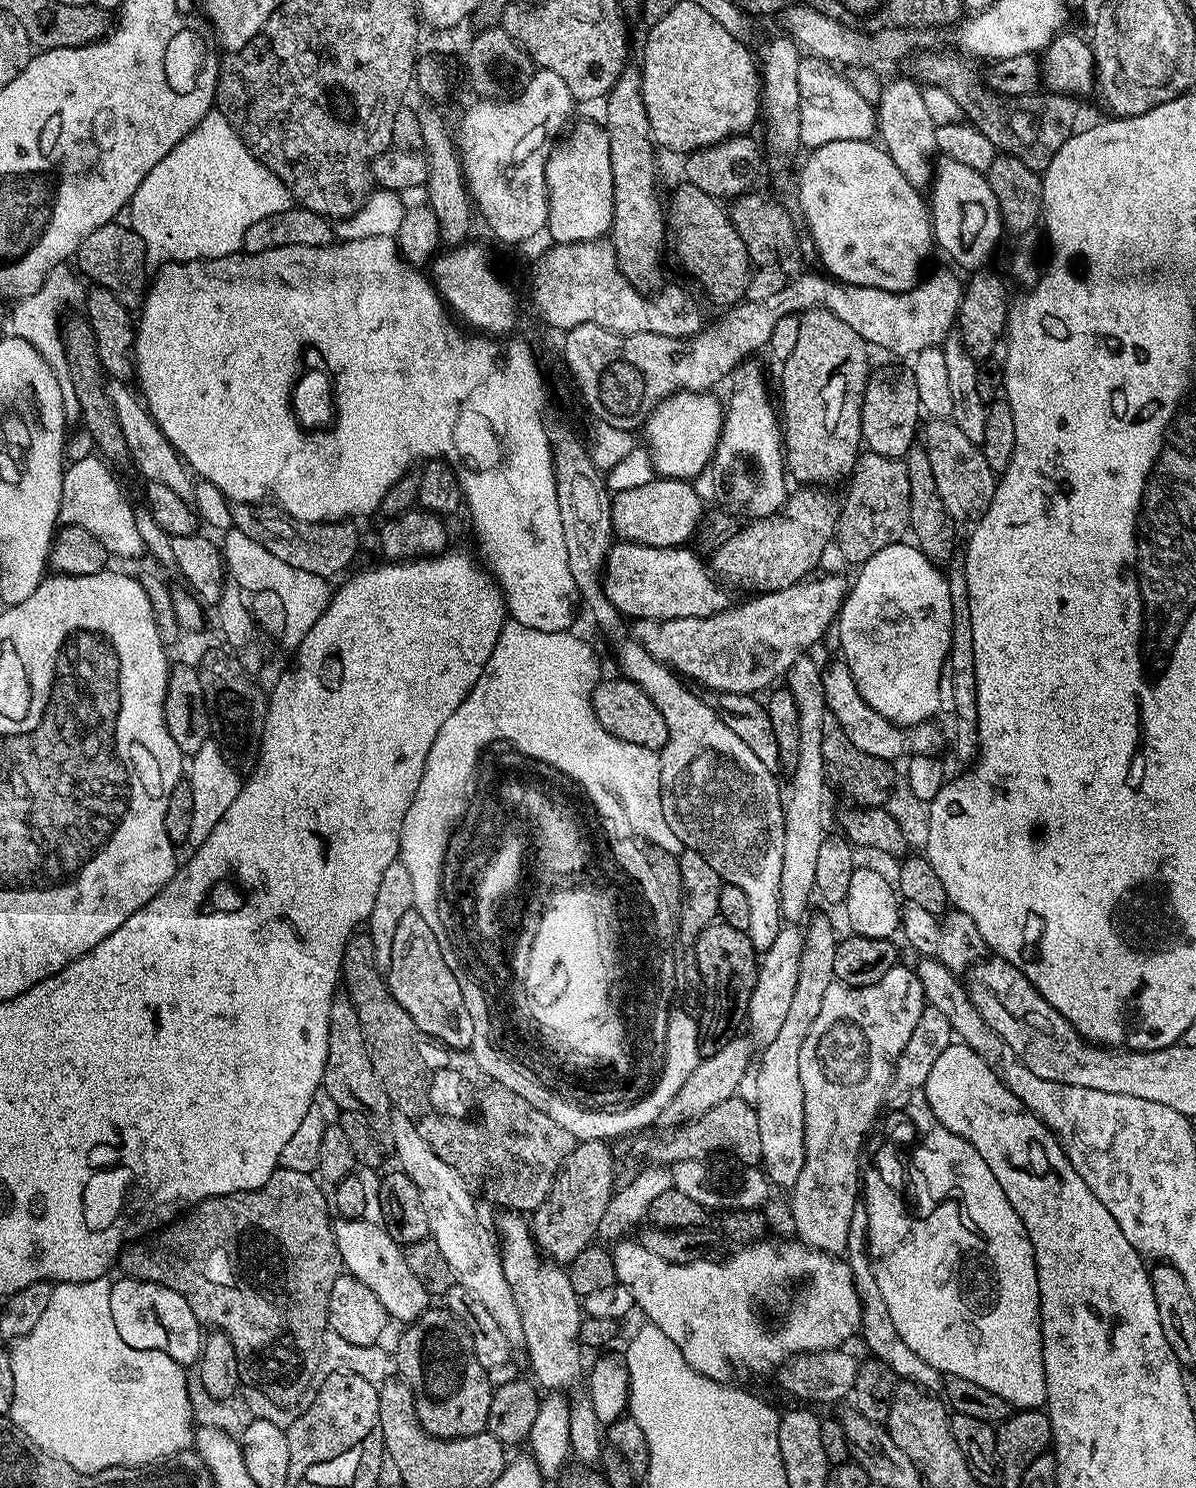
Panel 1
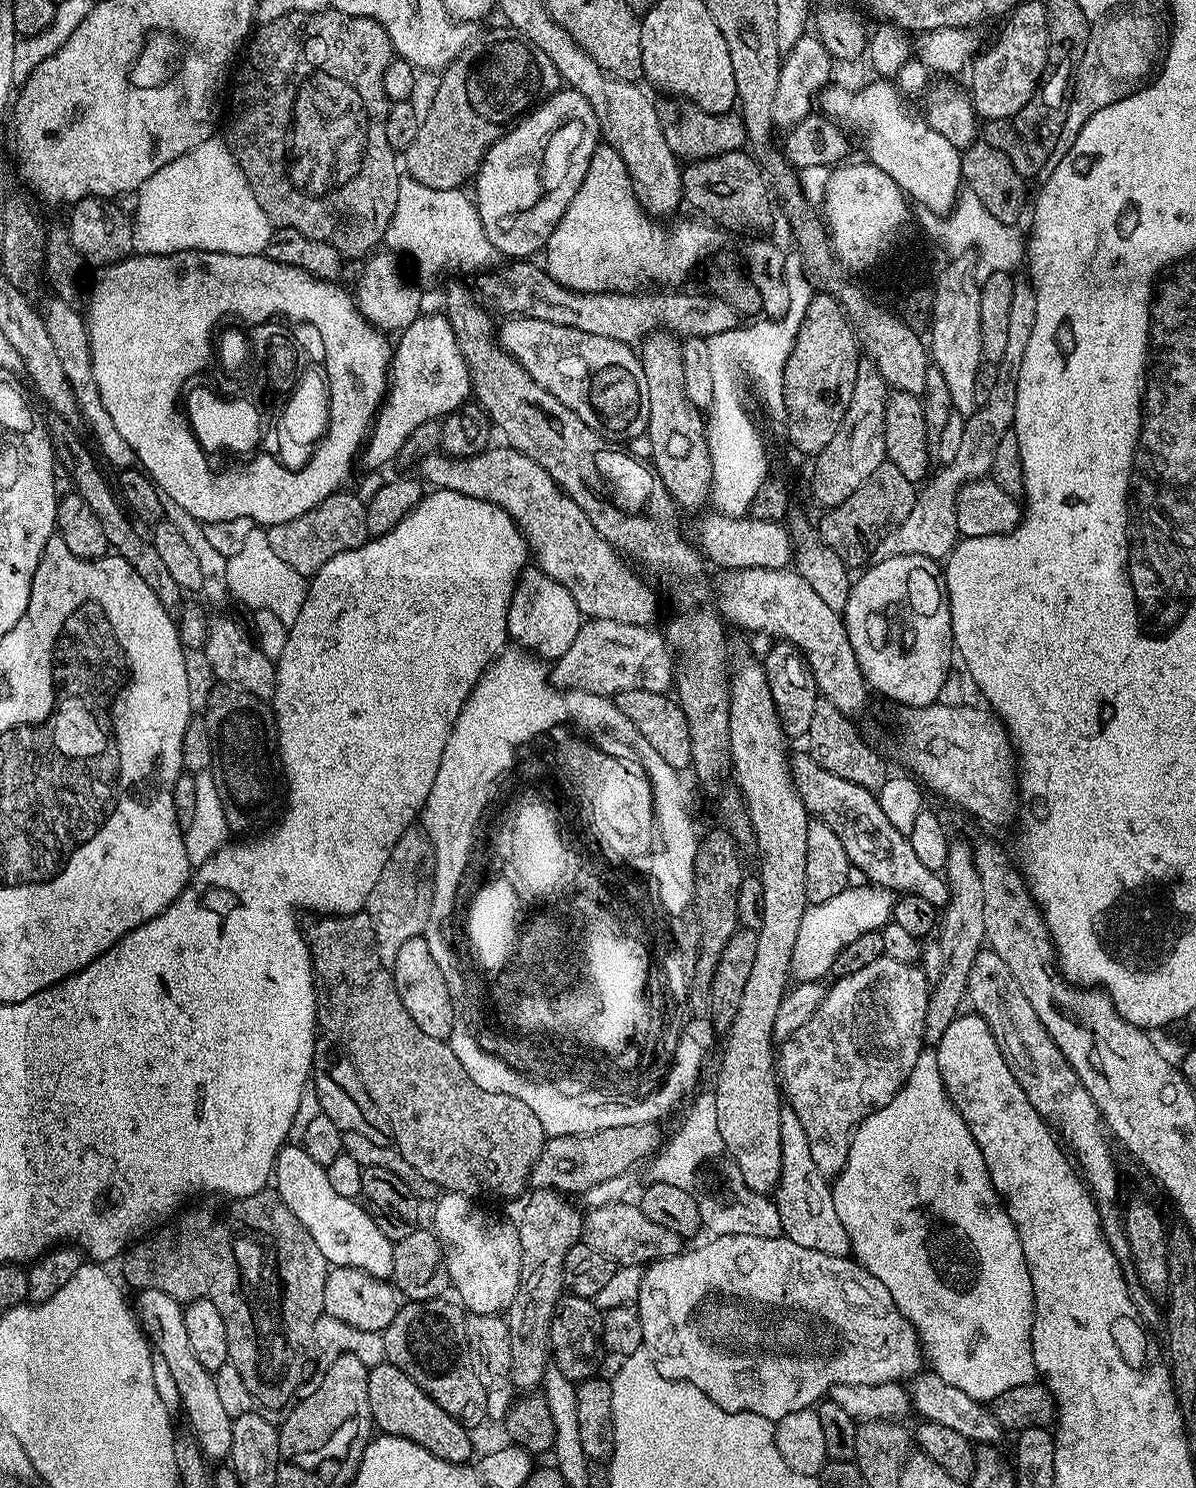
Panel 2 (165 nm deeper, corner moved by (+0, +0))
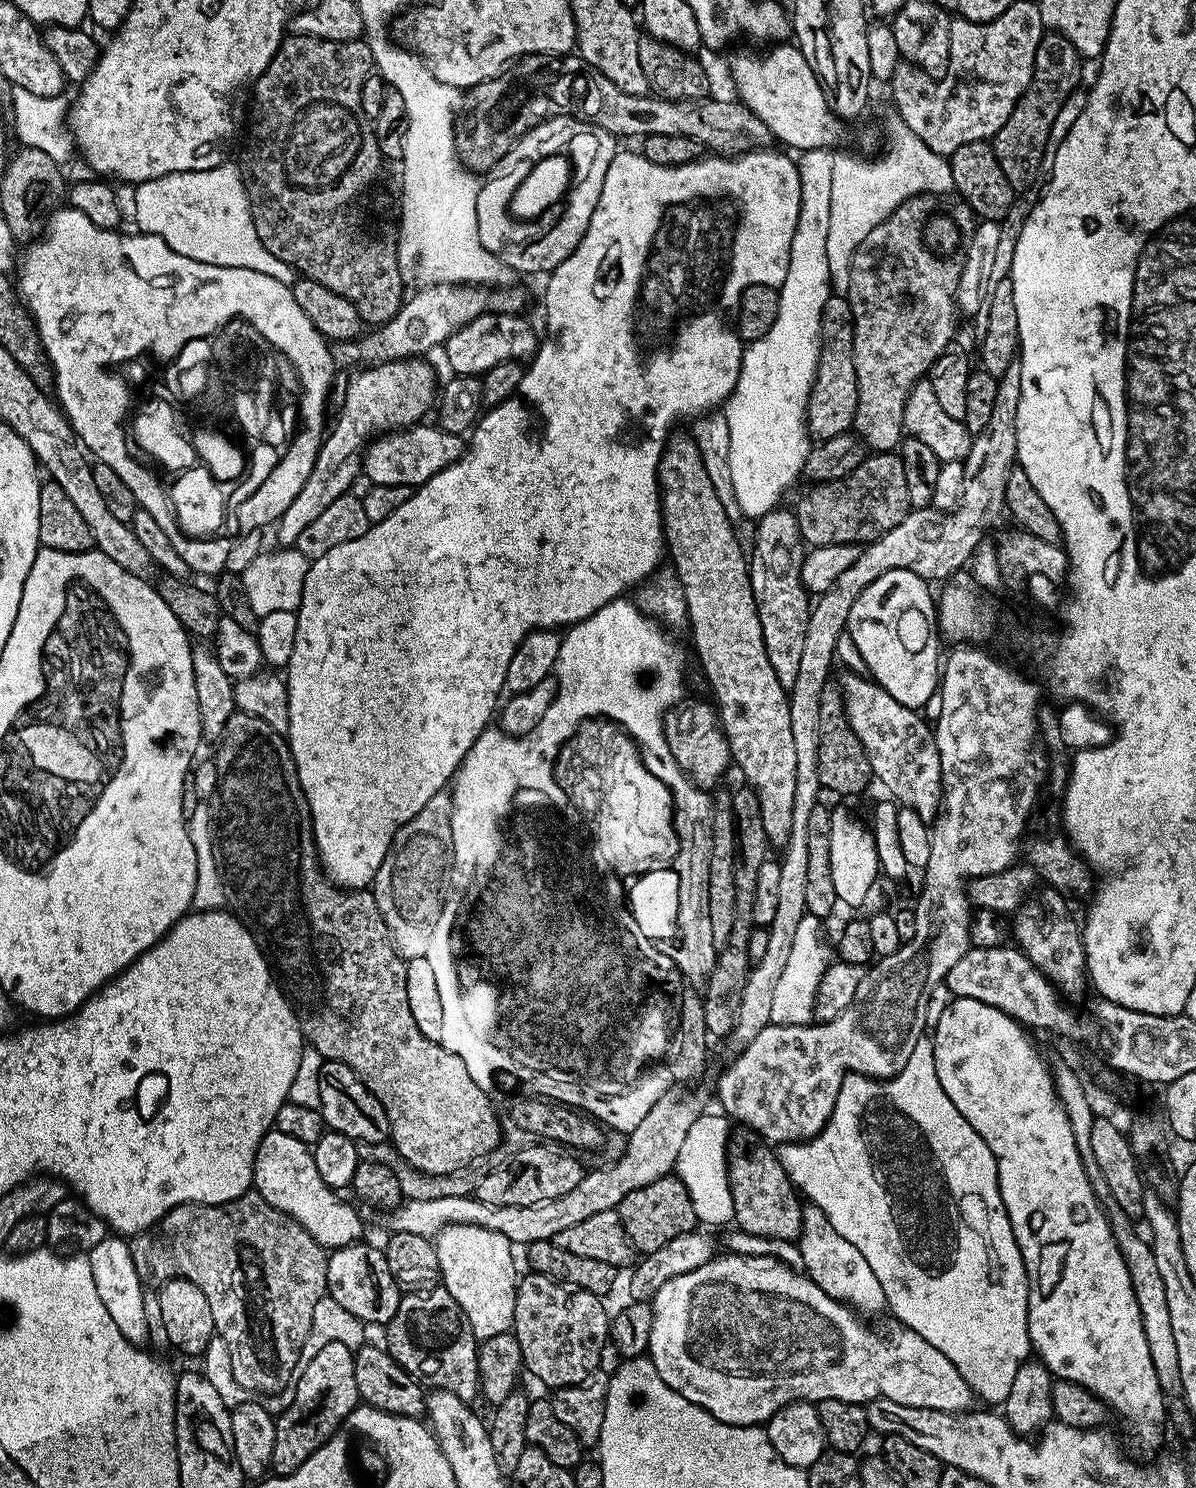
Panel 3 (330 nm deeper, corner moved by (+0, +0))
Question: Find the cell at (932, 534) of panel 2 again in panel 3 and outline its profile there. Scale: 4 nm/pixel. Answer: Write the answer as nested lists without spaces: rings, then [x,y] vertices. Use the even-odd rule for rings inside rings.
[[[1018,368],[1007,371],[1002,377],[999,377],[999,388],[997,401],[994,404],[993,417],[983,431],[977,433],[972,439],[971,454],[969,463],[974,463],[974,468],[970,470],[966,484],[966,490],[963,494],[962,504],[952,512],[942,512],[940,509],[931,506],[927,508],[917,508],[909,511],[906,518],[894,528],[883,535],[882,538],[872,541],[865,545],[852,566],[838,578],[838,582],[830,590],[821,593],[813,605],[811,617],[807,624],[807,638],[805,649],[803,650],[801,665],[798,670],[798,677],[795,684],[800,684],[804,676],[824,676],[831,679],[832,664],[834,665],[836,657],[836,646],[838,636],[847,629],[849,612],[858,596],[870,586],[870,583],[876,582],[882,574],[888,573],[894,569],[906,569],[912,573],[918,574],[924,580],[929,582],[945,581],[959,573],[971,561],[975,551],[983,541],[983,534],[986,526],[990,525],[996,519],[1000,512],[1005,511],[1005,492],[1006,484],[1009,482],[1009,474],[1012,471],[1017,454],[1017,410],[1018,402],[1021,401],[1021,372]]]

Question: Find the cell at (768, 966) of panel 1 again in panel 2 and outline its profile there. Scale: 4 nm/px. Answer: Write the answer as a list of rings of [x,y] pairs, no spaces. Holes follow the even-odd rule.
[[[875,886],[849,887],[842,894],[834,894],[827,902],[809,904],[806,914],[802,914],[802,927],[798,929],[798,939],[794,942],[794,958],[791,975],[797,981],[823,981],[824,975],[832,972],[838,954],[854,938],[864,932],[878,932],[892,919],[893,893],[887,888]]]

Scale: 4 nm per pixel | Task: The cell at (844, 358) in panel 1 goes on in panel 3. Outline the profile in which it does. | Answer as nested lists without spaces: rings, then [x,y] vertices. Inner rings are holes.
[[[835,294],[829,296],[822,310],[820,361],[808,399],[808,430],[817,441],[823,442],[840,436],[855,425],[858,406],[858,382],[854,366],[855,333],[856,325],[852,322],[852,308],[848,305],[848,297]]]

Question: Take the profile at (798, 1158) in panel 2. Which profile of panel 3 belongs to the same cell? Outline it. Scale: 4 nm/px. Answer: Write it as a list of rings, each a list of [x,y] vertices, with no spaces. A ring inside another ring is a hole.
[[[816,1204],[805,1205],[802,1214],[801,1232],[796,1243],[802,1254],[805,1273],[826,1294],[871,1316],[874,1309],[882,1304],[882,1284],[875,1277],[874,1270],[870,1269],[869,1262],[852,1242],[838,1234],[825,1212]]]

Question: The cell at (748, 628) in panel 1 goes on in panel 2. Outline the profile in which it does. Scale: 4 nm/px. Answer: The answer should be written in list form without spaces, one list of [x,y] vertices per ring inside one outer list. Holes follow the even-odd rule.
[[[585,619],[574,642],[570,642],[570,650],[551,665],[552,684],[560,690],[586,691],[609,698],[626,690],[667,693],[674,684],[674,653],[665,637],[652,630],[642,624]]]

